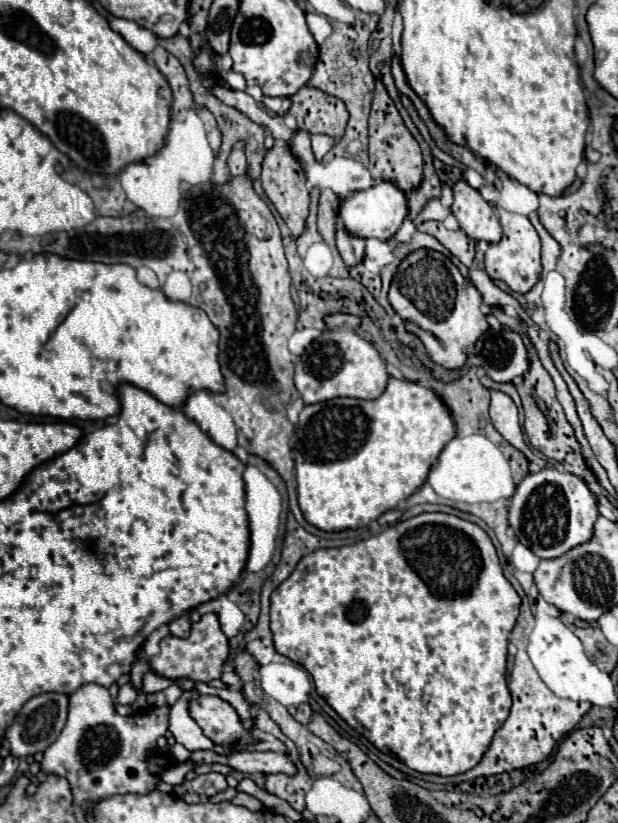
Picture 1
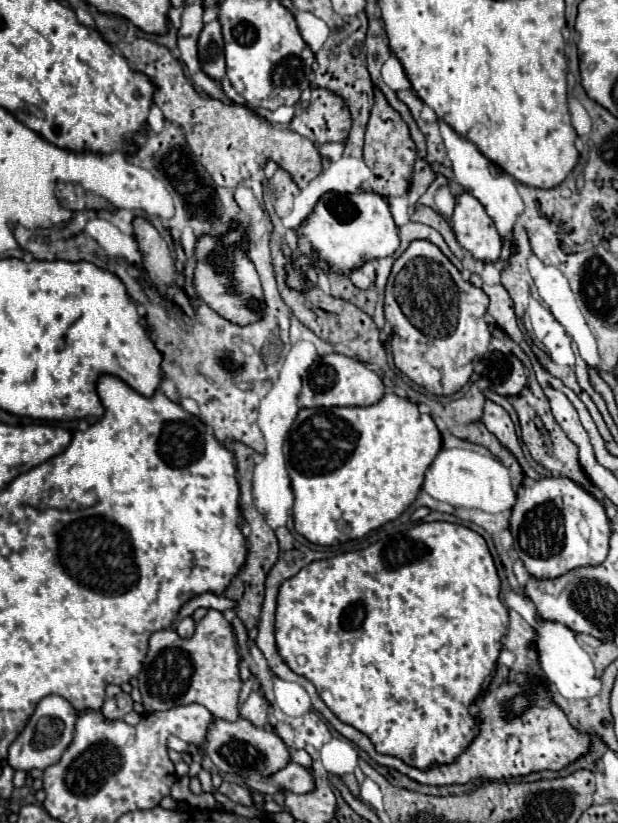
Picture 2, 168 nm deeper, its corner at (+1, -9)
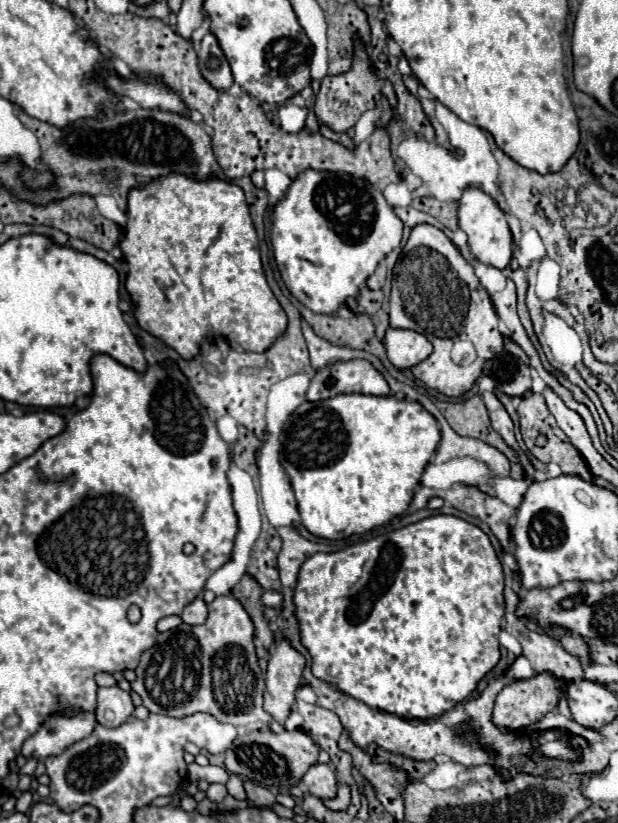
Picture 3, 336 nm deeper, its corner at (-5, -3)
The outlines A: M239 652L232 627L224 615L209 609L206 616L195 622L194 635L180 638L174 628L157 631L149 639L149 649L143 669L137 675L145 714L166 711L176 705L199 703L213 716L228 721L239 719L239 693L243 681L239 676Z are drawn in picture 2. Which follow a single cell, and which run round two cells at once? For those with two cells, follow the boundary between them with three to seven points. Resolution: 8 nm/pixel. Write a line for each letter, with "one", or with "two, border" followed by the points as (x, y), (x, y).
A: one

